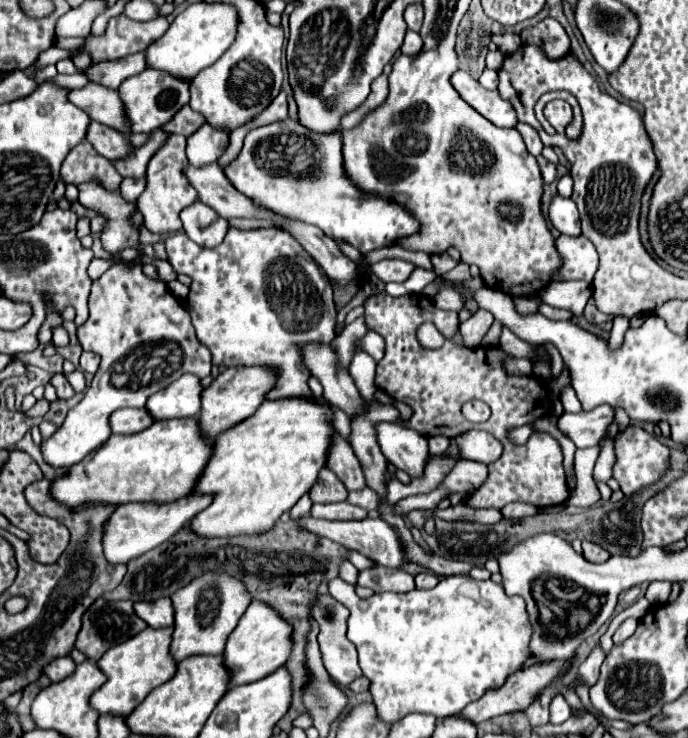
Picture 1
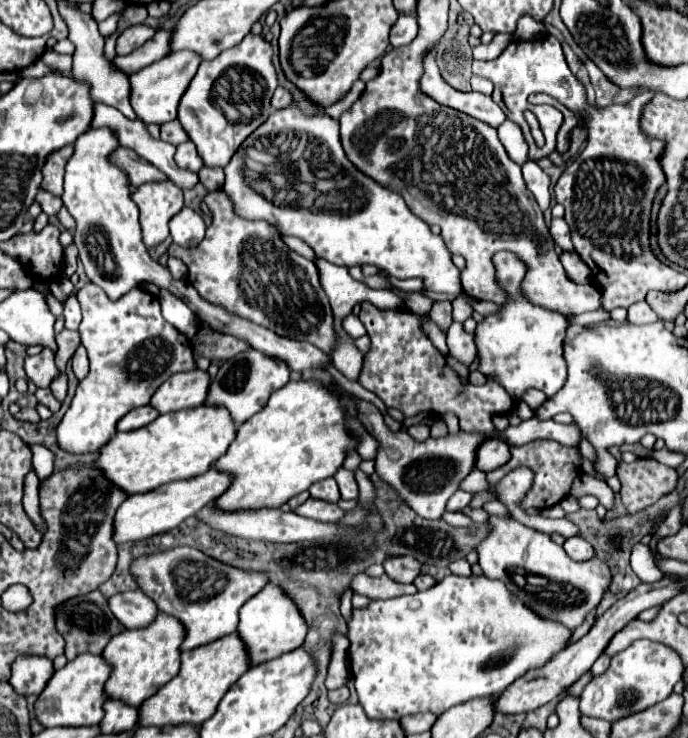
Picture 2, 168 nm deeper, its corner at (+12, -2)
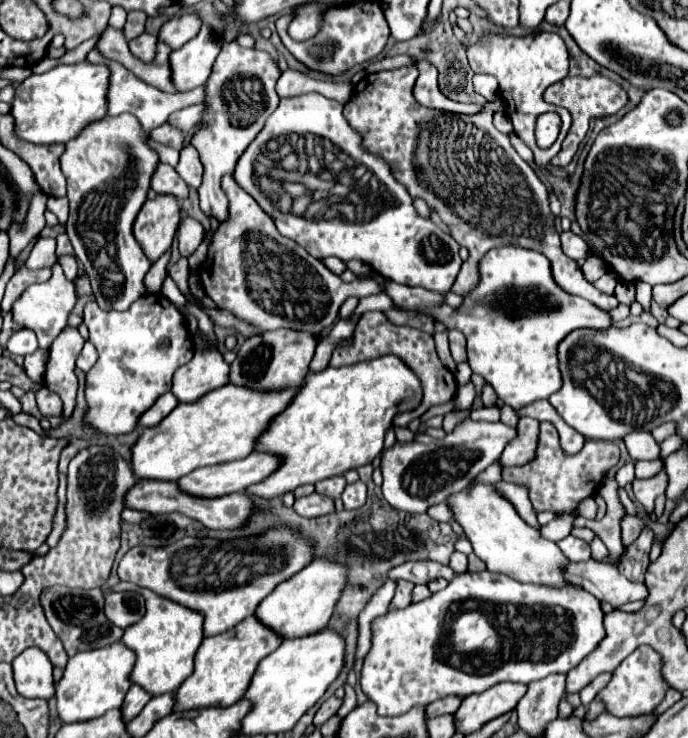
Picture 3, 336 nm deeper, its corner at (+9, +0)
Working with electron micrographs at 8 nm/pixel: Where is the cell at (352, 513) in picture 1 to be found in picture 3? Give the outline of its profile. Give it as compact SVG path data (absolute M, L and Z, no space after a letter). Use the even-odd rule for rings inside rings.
M309 494L309 496L303 496L303 498L297 498L295 504L293 504L295 512L305 516L305 518L317 518L317 516L323 516L323 514L329 514L329 512L335 512L335 506L333 506L333 500L323 496L323 494Z

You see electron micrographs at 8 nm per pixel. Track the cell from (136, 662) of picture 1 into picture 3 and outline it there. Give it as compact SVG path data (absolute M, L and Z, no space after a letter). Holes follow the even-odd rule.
M120 582L112 588L112 591L143 592L147 600L147 614L143 620L133 624L125 630L121 642L137 652L137 662L131 672L131 680L147 688L153 696L175 692L185 678L193 674L193 660L195 652L203 640L203 614L191 608L185 608L169 598L161 598L151 590L143 590L140 586L131 582Z

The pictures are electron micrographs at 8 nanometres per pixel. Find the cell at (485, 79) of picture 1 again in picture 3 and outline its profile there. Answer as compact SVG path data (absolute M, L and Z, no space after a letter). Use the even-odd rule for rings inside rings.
M475 74L475 76L473 76L473 86L475 86L475 92L479 92L481 96L485 96L489 102L499 98L499 86L497 86L495 76Z

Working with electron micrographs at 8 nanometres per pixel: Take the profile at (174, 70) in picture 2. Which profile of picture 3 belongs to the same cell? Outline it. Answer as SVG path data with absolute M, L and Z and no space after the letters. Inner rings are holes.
M201 26L201 32L189 40L183 48L171 54L171 72L173 82L179 92L193 90L203 86L211 74L213 62L221 52L219 36L207 26Z

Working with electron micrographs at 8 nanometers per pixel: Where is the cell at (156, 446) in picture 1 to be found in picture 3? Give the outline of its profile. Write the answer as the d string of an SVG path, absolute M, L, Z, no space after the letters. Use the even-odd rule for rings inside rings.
M225 384L213 392L207 392L195 402L189 404L179 404L167 420L157 424L155 428L145 428L145 432L139 436L135 446L131 448L133 452L133 472L139 478L153 478L153 480L179 480L193 472L195 468L201 466L213 466L213 464L223 464L231 460L239 460L243 456L249 456L255 450L255 444L259 436L269 428L273 418L277 418L293 400L297 394L299 386L295 388L285 388L285 390L255 390L255 388L245 388L245 386L235 386L235 384Z

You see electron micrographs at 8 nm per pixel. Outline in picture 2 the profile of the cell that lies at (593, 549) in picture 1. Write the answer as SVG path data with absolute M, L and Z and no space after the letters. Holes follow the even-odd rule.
M572 536L564 542L564 550L566 554L572 558L572 560L590 560L594 556L594 548L590 542L586 542L584 538L580 536Z

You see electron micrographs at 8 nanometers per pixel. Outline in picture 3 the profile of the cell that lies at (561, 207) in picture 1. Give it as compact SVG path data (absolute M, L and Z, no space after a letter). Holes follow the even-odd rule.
M563 232L561 234L561 244L563 244L563 252L571 258L571 260L583 260L589 254L589 246L585 244L583 238L579 238L573 232Z

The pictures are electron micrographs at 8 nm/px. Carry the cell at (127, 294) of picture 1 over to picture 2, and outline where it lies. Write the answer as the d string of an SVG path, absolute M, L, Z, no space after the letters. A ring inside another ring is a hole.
M96 284L78 290L82 306L80 340L88 350L90 372L80 380L74 400L56 428L58 446L68 454L100 450L116 432L116 422L130 410L146 406L160 382L176 372L196 370L190 340L160 314L160 302L144 288L132 288L118 300L110 300Z

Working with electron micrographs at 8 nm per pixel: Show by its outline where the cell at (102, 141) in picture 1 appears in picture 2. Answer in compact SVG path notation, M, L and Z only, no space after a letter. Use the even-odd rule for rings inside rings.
M118 146L108 160L118 166L120 170L126 172L130 184L134 188L138 188L144 182L154 182L154 180L166 180L164 174L160 174L160 170L156 170L156 166L152 166L148 160L140 158L138 154L134 154L132 150L126 150L124 146Z

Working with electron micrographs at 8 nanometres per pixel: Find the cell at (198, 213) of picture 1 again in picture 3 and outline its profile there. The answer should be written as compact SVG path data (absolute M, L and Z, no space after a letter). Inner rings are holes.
M189 216L179 226L181 226L179 228L179 252L181 252L181 256L187 258L201 244L201 240L205 236L205 230L203 230L203 226L197 220L193 220Z

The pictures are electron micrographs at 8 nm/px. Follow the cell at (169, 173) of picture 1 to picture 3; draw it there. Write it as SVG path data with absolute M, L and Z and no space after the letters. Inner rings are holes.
M157 196L143 204L133 222L133 236L151 262L169 250L177 234L179 220L181 208L173 196Z

